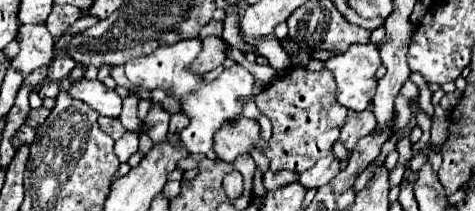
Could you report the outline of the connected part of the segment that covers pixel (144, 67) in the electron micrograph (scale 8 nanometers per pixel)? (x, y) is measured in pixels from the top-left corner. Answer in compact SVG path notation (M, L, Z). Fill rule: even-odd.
M200 38L182 40L182 42L176 42L172 46L162 46L148 56L132 58L130 62L124 64L126 78L130 80L130 84L142 86L142 88L148 88L148 90L162 88L162 90L172 92L172 96L182 100L182 110L188 112L190 124L188 124L188 128L182 130L180 138L192 154L206 154L208 150L212 150L214 132L224 122L230 122L230 120L234 120L242 114L242 102L240 100L248 98L252 94L252 88L254 88L252 74L240 64L226 68L216 80L204 84L200 76L196 76L194 72L188 70L188 64L198 56L200 48L202 48Z

